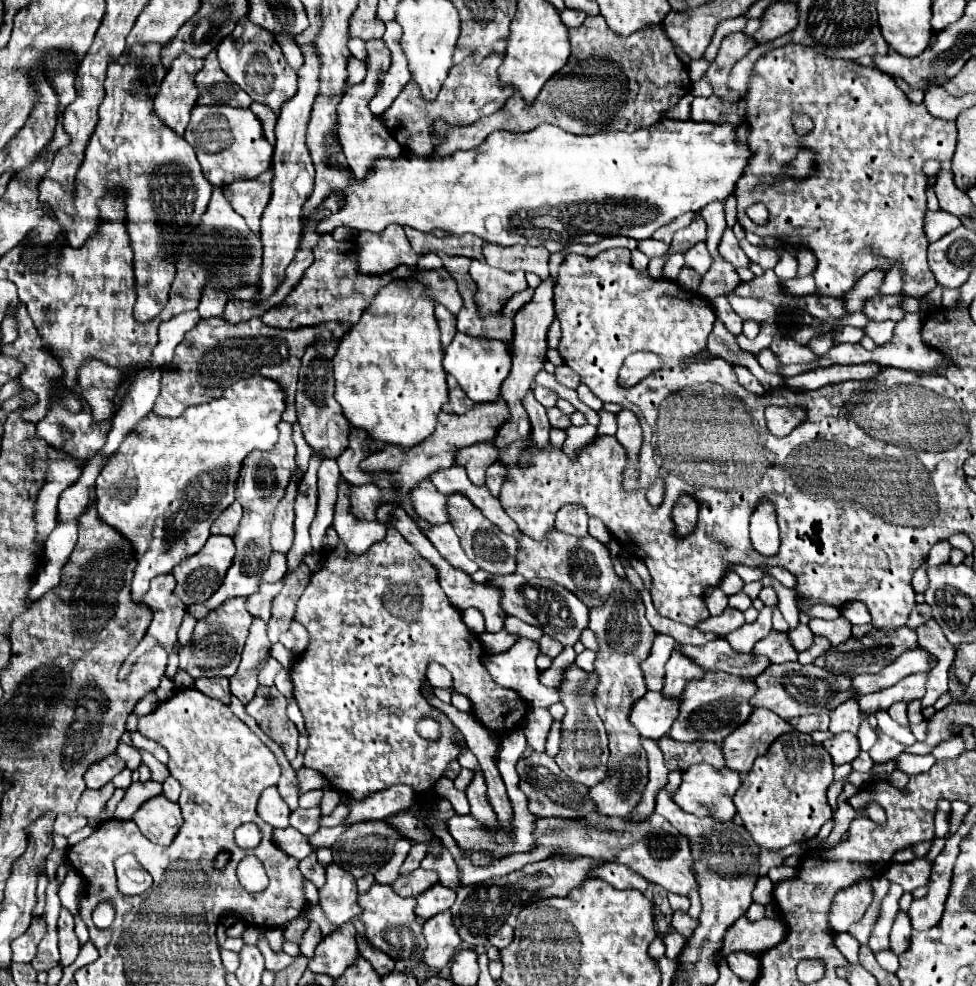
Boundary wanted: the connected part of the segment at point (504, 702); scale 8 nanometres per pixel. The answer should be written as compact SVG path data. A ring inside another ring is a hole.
M393 526L387 528L385 540L371 544L371 548L361 556L347 552L341 542L327 548L321 572L313 572L303 596L297 602L295 620L311 634L309 648L291 668L293 694L305 718L311 744L305 752L305 766L321 772L335 790L365 798L367 794L385 790L393 784L409 784L413 790L423 792L433 788L449 762L457 758L459 746L455 744L451 732L453 724L419 696L419 686L425 680L429 660L449 668L453 674L453 690L471 700L473 714L491 732L515 728L525 718L525 702L521 696L513 690L497 686L489 678L481 662L484 647L478 635L471 634L463 624L459 610L447 600L437 582L435 568L423 560ZM423 718L439 722L441 736L437 740L425 740L417 734L415 726Z

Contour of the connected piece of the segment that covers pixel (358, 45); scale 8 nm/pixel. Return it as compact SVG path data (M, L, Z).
M351 38L347 44L351 54L359 60L365 61L367 57L366 42L359 38Z

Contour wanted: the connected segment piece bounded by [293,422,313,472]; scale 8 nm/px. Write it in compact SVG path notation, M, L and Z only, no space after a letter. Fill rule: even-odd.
M293 422L293 440L295 440L295 446L297 446L297 464L305 472L307 470L307 462L309 462L313 450L309 448L309 444L305 444L305 438L301 436L301 426L297 422Z

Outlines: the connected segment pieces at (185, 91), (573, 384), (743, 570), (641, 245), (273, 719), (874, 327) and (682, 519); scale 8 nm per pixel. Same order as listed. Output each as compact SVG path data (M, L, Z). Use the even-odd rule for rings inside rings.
M177 58L175 62L177 64L173 66L173 72L169 76L171 82L165 80L155 96L155 114L165 126L183 136L189 124L191 110L197 102L197 88L195 84L191 84L191 78L199 70L201 60Z
M563 364L563 366L559 366L559 368L555 370L555 378L557 378L559 383L571 389L577 389L577 386L579 386L579 376L577 376L577 372L573 372L567 364Z
M729 564L729 568L733 572L737 572L741 576L743 582L753 582L753 580L759 580L761 578L761 568L747 568L747 566L739 566L739 564Z
M647 238L647 240L637 242L637 248L639 248L645 256L649 256L649 258L657 258L657 256L663 256L663 254L669 250L669 244L657 242L657 240L653 240L653 238Z
M259 686L255 700L247 704L247 710L257 720L259 728L285 750L285 756L289 760L293 760L297 754L299 732L295 724L287 718L285 706L287 706L287 700L285 698L281 700L279 690L275 686L271 688Z
M891 320L871 322L869 326L865 326L865 334L867 334L869 338L873 338L875 344L879 344L879 346L887 344L887 342L891 340L893 332L895 332L895 322L891 322Z
M683 496L679 504L675 504L673 508L673 520L675 520L675 532L679 532L681 536L689 534L697 522L697 502L691 496Z

